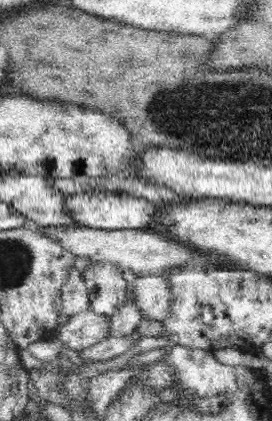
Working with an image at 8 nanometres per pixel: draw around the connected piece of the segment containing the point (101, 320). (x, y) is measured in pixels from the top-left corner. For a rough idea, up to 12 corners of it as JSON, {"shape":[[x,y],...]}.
{"shape":[[91,310],[53,336],[79,352],[111,337],[111,318]]}

